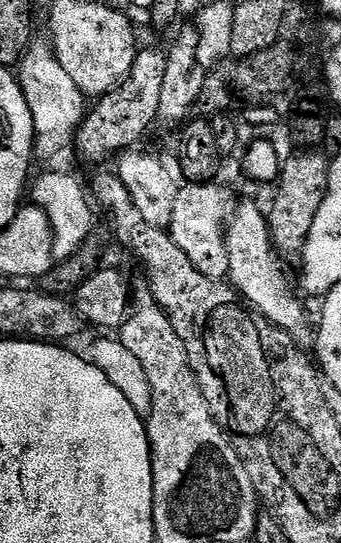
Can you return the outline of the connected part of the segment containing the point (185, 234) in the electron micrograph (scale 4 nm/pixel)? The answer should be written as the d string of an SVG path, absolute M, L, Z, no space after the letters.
M218 182L200 184L183 183L176 194L176 210L172 214L172 222L168 229L170 236L188 254L188 262L213 280L226 280L230 275L228 262L228 246L226 245L226 226L234 214L236 199Z

